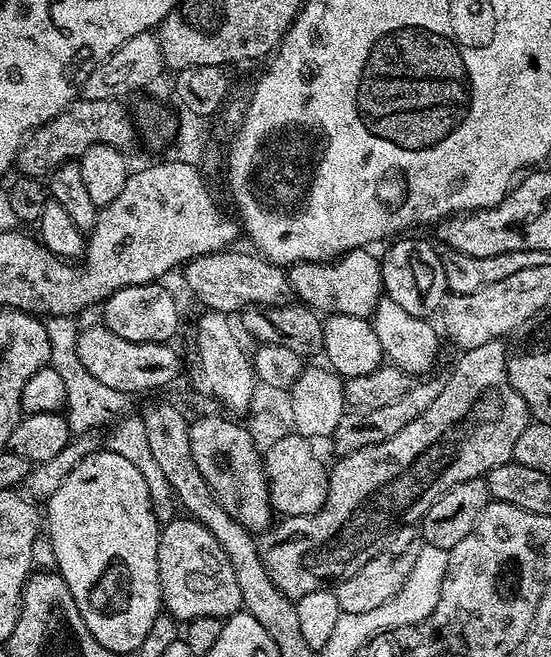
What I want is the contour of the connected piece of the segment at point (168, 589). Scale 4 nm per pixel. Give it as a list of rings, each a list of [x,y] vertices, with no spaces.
[[[177,518],[163,525],[158,542],[160,599],[167,615],[187,622],[199,616],[227,618],[241,611],[240,587],[234,578],[232,560],[218,538],[205,524],[191,518]]]

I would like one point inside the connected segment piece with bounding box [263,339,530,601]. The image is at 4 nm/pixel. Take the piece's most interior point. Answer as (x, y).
(471, 427)

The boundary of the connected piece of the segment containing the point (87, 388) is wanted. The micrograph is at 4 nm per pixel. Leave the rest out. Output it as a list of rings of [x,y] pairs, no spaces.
[[[53,316],[44,320],[44,329],[50,338],[52,347],[52,359],[50,366],[62,374],[62,380],[66,382],[66,415],[68,427],[73,433],[90,432],[100,430],[108,418],[115,414],[126,400],[125,393],[114,390],[110,386],[102,386],[86,366],[82,366],[79,355],[76,353],[76,343],[80,338],[80,328],[77,321],[70,316]]]

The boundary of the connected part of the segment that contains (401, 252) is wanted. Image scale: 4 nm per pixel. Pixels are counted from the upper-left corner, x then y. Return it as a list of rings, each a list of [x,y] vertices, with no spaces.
[[[408,238],[393,239],[387,245],[387,247],[389,246],[388,253],[382,256],[380,260],[380,273],[382,274],[382,282],[384,283],[383,295],[389,300],[398,302],[398,306],[402,306],[402,310],[406,310],[406,314],[428,318],[433,315],[431,312],[435,308],[437,311],[443,305],[446,299],[446,293],[448,292],[444,262],[441,253],[439,251],[436,253],[426,241],[404,239]]]

